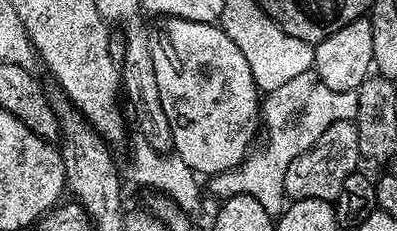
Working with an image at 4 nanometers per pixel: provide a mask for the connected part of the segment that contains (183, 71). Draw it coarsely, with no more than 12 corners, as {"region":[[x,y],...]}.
{"region":[[218,23],[151,36],[173,152],[207,178],[238,166],[261,93]]}

